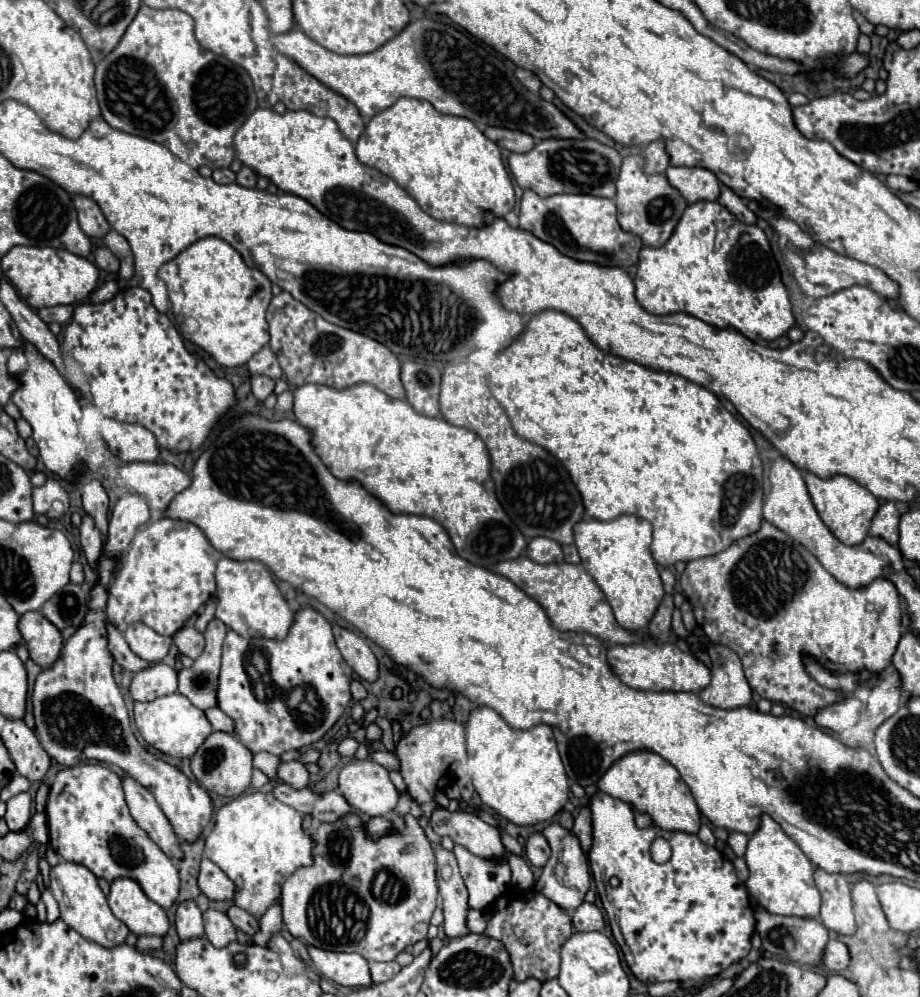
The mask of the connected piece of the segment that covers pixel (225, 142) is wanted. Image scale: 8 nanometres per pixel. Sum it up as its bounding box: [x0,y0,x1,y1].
[96,5,256,169]

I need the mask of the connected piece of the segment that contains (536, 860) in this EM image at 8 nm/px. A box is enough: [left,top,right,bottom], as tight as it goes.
[526,833,550,867]

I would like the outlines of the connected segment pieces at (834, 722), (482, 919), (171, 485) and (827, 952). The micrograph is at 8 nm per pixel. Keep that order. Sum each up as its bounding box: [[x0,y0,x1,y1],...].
[[814,697,862,733],[466,911,486,933],[118,463,190,511],[824,939,850,973]]

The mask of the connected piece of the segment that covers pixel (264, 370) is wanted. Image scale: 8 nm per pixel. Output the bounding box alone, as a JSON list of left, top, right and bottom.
[248,347,282,379]

